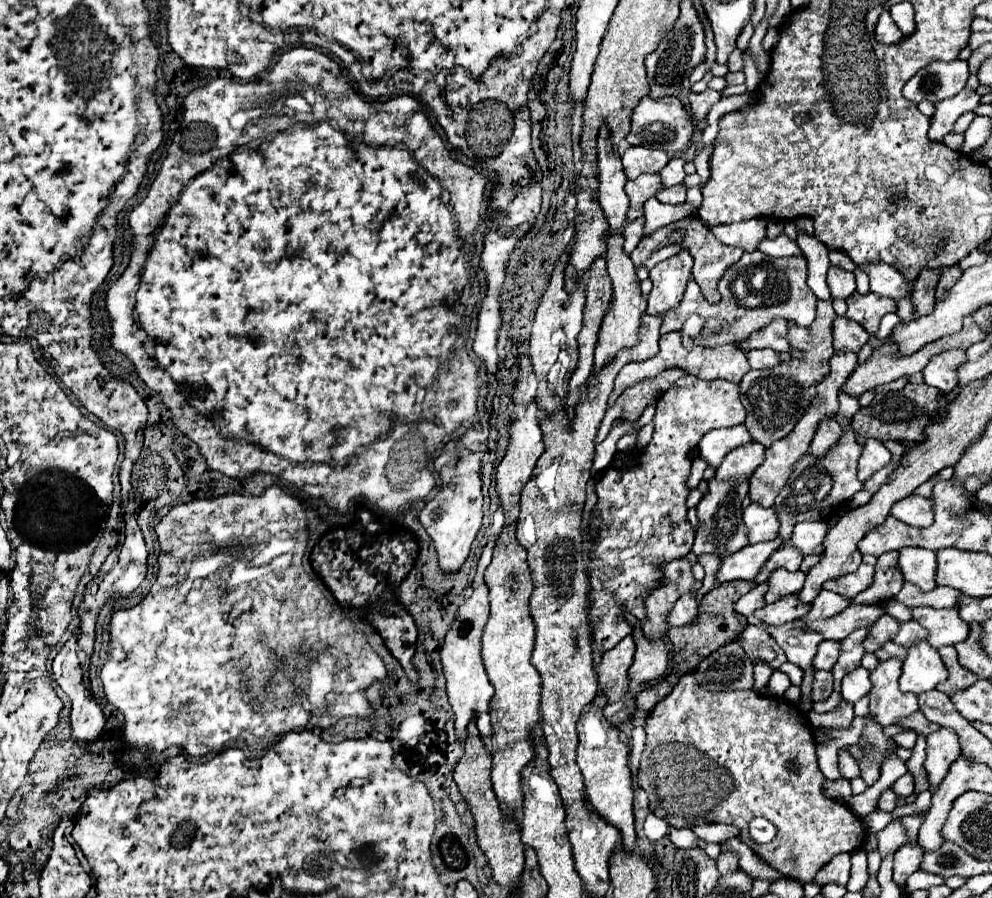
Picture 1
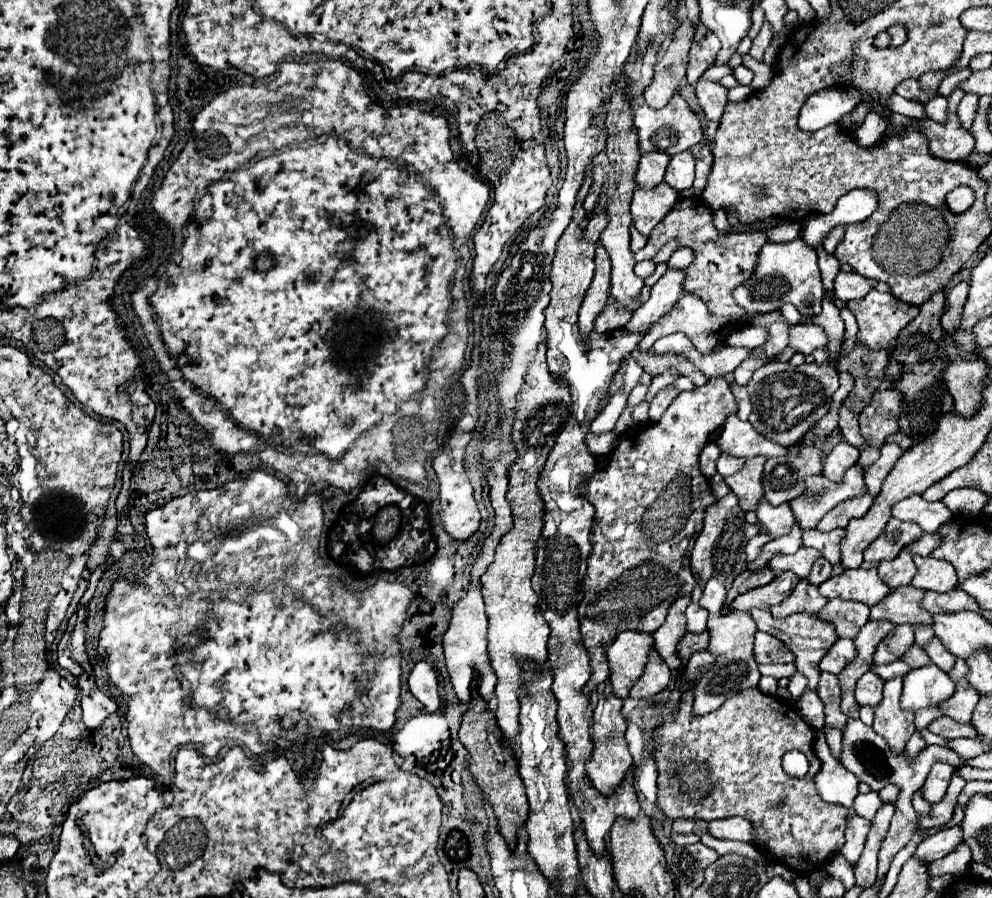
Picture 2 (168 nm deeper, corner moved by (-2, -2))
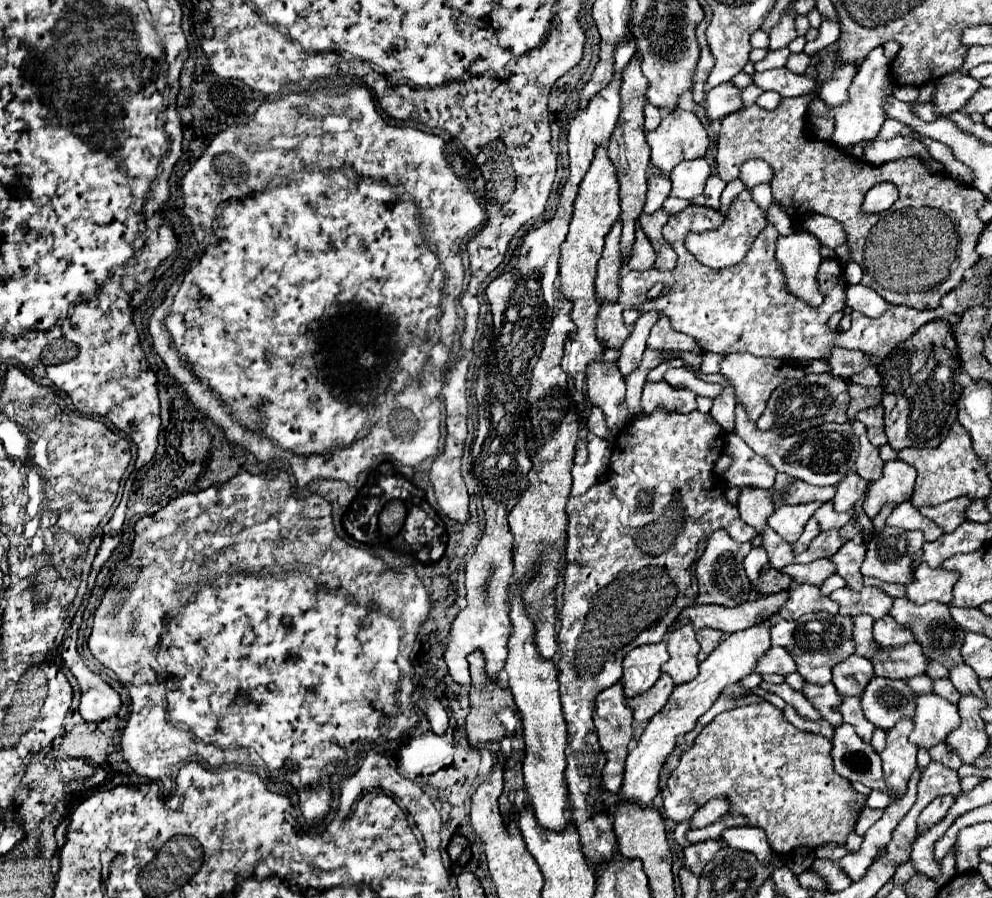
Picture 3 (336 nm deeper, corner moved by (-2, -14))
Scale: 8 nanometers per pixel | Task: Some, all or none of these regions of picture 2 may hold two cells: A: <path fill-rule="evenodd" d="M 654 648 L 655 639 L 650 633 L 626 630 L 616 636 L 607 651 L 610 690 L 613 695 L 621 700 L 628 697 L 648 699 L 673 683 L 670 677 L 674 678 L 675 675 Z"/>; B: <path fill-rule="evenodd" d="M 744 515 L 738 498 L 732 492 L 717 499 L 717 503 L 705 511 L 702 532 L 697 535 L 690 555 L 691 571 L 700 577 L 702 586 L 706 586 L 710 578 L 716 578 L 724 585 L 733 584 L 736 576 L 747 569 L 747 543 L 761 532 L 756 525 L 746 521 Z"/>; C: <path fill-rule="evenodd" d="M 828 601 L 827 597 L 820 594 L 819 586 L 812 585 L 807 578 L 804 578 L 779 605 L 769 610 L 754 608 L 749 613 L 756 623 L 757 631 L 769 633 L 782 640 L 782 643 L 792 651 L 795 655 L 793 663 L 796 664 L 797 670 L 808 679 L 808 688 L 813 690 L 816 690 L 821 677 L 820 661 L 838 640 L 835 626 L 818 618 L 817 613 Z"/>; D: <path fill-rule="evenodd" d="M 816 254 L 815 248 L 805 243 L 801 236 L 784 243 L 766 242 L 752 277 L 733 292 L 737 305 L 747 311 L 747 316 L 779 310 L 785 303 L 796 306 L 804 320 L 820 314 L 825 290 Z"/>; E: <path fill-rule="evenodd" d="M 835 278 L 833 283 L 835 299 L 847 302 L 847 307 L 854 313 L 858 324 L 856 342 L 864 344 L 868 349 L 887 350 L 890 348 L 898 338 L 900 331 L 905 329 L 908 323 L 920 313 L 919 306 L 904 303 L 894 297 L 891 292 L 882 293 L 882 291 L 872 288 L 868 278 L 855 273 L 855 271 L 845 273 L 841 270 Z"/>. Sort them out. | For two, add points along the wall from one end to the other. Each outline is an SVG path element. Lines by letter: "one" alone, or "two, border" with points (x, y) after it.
A: two, border (654, 649), (648, 654), (643, 671), (629, 688), (629, 696)
B: one
C: two, border (769, 609), (776, 617), (785, 617), (795, 612), (816, 614)
D: one
E: two, border (872, 288), (861, 298), (847, 302)

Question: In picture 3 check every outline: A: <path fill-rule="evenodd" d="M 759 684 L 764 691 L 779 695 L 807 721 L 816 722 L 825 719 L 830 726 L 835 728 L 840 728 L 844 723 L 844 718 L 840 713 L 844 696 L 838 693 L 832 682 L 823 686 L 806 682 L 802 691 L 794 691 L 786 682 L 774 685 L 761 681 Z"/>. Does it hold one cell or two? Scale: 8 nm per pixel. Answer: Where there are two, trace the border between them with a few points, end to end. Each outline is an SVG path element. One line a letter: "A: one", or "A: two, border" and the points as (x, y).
A: two, border (801, 691), (812, 705), (822, 718)

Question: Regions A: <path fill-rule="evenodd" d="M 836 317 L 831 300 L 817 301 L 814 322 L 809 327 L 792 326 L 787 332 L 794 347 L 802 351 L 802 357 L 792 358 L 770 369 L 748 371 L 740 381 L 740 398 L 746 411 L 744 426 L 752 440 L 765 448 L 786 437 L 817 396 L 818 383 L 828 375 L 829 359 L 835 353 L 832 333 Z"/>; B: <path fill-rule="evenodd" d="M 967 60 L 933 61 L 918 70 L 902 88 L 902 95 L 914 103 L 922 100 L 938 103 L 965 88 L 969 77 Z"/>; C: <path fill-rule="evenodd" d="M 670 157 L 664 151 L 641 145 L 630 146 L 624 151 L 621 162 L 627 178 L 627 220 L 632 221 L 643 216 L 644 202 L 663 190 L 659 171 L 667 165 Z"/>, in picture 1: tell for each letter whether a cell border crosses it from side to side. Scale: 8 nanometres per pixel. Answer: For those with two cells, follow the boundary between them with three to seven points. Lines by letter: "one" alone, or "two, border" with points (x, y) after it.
A: one
B: one
C: two, border (658, 174), (643, 173), (636, 178), (627, 180)

